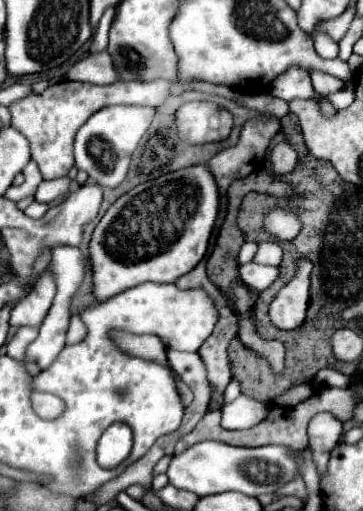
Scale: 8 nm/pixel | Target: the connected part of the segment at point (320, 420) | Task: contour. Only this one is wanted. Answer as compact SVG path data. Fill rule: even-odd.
M319 413L309 421L309 449L313 451L319 475L325 475L329 453L341 441L343 423L331 413Z

